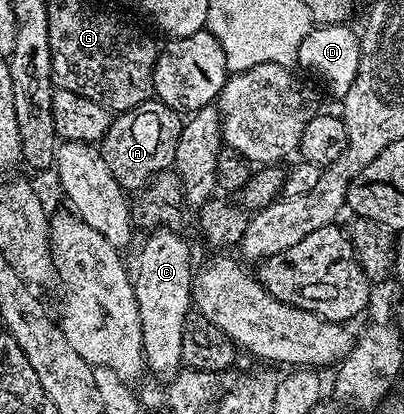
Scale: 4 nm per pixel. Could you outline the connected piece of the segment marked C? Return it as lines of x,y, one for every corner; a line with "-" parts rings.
175,229
152,230
139,251
139,272
133,275
137,309
141,317
143,358
149,371
160,375
163,381
170,381
181,370
181,341
189,326
187,314
193,311
191,251
179,234

